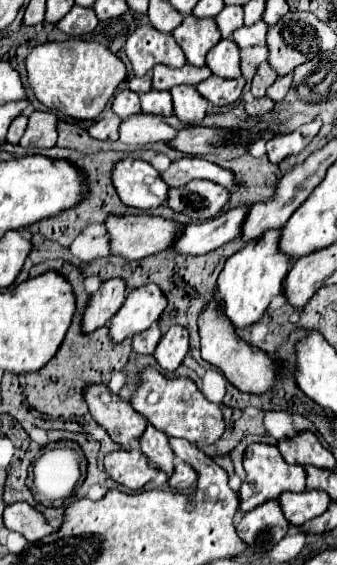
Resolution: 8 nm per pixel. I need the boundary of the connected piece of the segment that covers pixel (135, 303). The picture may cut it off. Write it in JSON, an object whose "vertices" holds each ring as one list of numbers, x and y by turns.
{"vertices":[[144,284,136,290,130,290,122,308,112,316,110,340,114,344,122,342,128,336,140,334,150,328,166,308,166,296,156,284]]}

